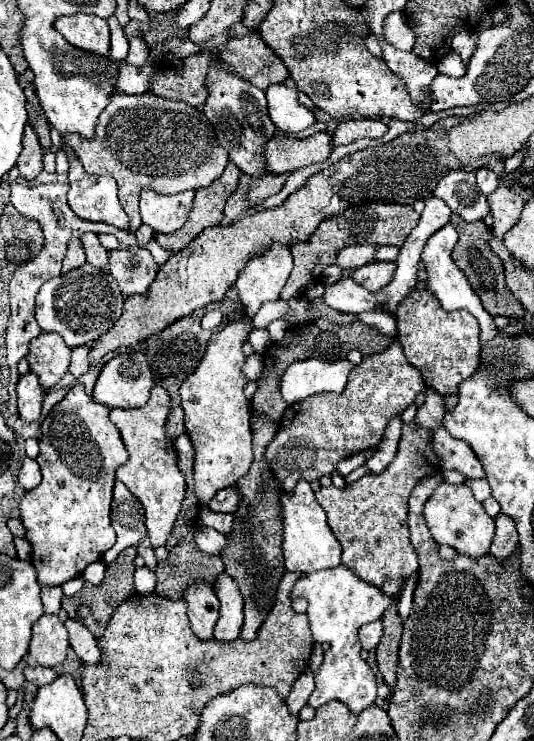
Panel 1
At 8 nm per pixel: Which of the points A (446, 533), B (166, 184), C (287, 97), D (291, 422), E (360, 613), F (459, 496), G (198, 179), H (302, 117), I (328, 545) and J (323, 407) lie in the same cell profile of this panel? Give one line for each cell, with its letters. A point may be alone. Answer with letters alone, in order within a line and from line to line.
A F
B G
C H
D J
E
I

